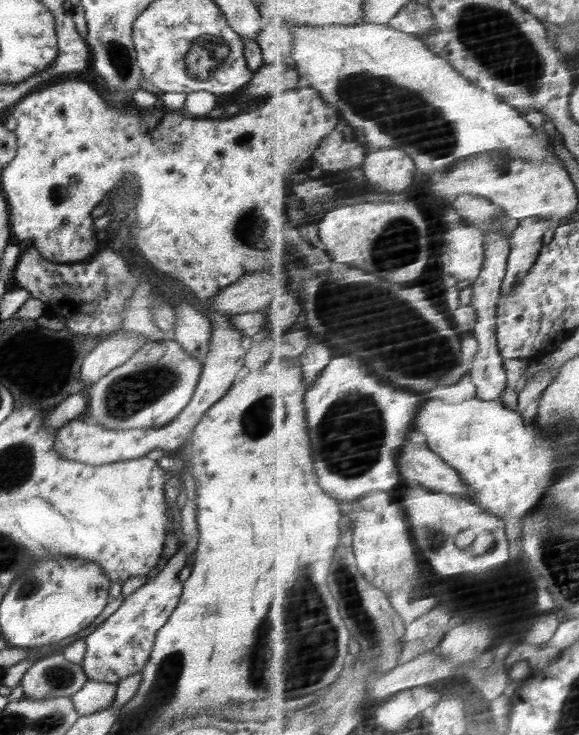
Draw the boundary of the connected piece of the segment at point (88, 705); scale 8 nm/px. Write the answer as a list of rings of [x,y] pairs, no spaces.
[[[88,679],[78,692],[70,696],[70,700],[79,716],[87,716],[110,707],[115,701],[116,693],[117,683]]]

